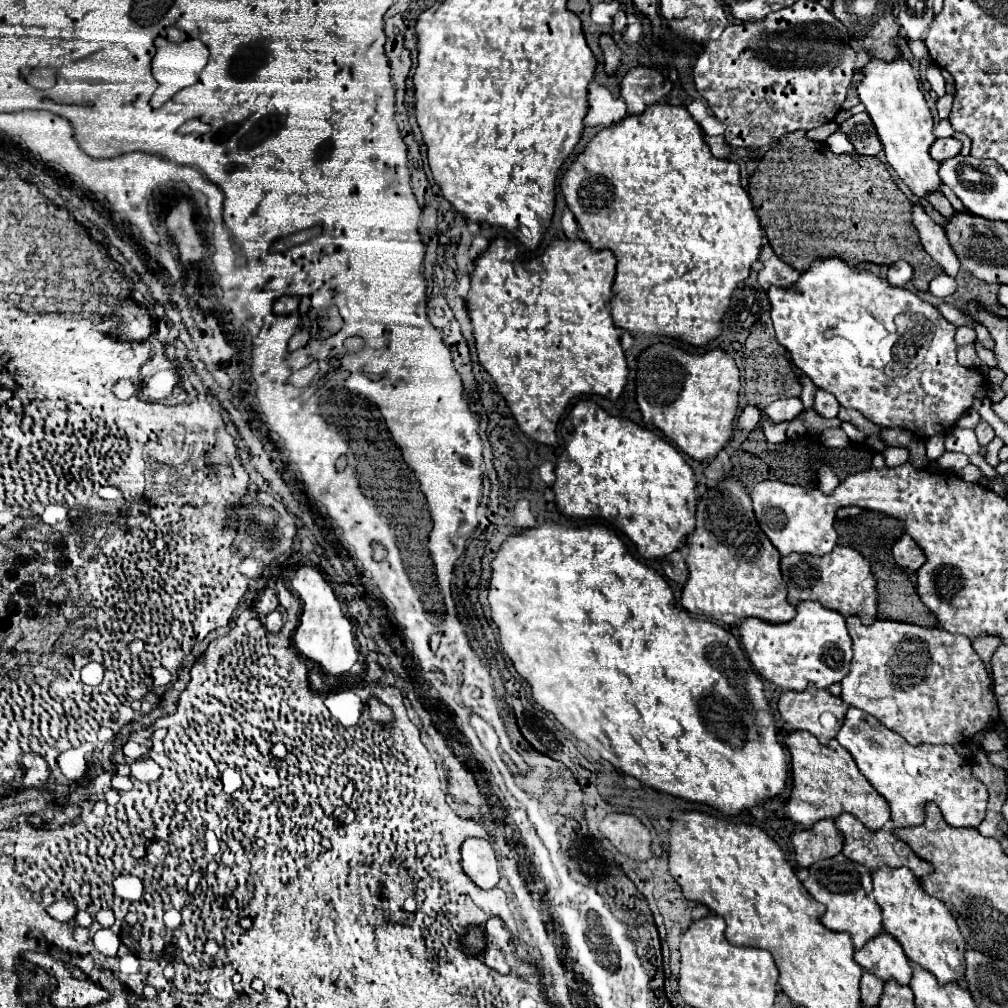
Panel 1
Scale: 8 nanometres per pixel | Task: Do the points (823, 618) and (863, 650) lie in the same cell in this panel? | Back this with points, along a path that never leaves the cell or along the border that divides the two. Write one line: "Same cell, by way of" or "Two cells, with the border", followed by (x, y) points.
Two cells, with the border (841, 683), (842, 680), (850, 673), (850, 664), (853, 658), (851, 636), (849, 635), (846, 619)

